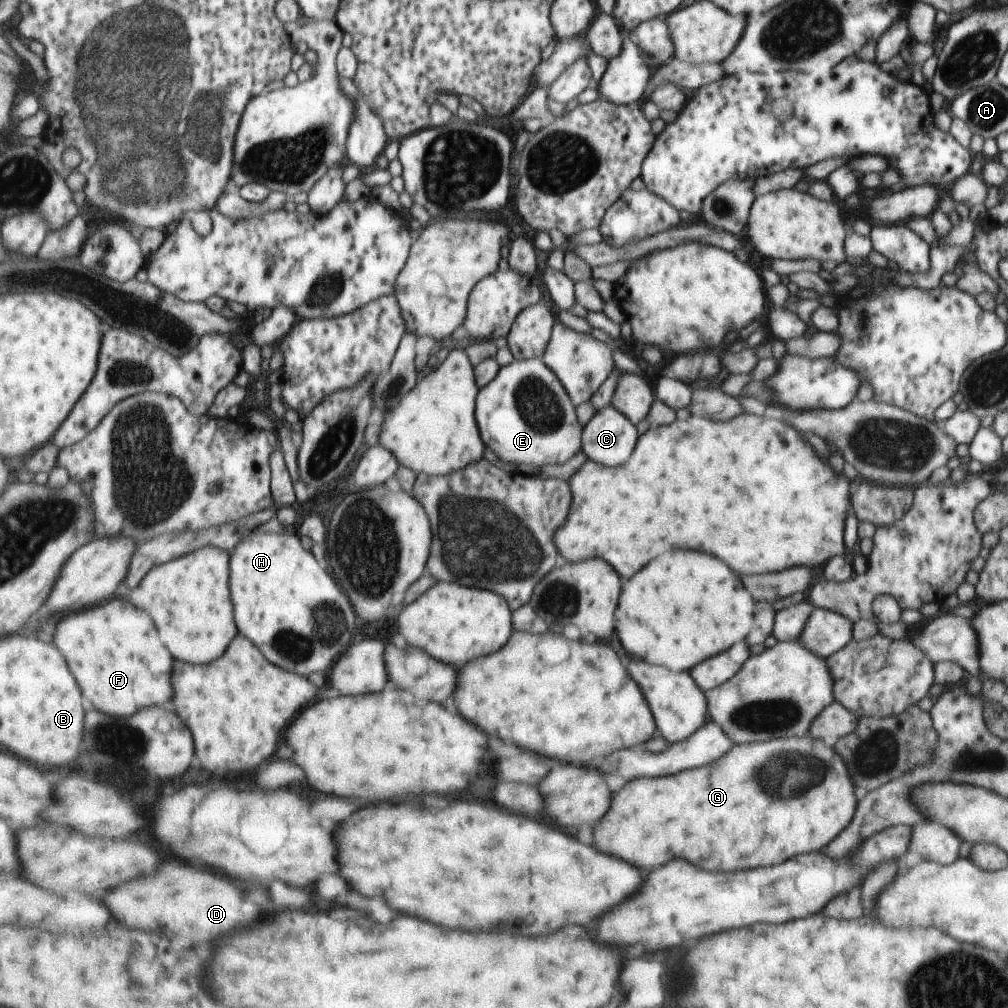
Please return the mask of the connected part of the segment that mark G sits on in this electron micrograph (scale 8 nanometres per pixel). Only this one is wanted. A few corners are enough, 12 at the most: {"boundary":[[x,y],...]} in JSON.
{"boundary":[[812,736],[633,780],[593,846],[651,870],[779,864],[851,820]]}

